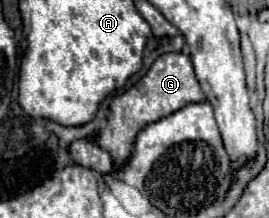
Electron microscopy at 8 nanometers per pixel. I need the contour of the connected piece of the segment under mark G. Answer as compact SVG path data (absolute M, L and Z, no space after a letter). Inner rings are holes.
M166 52L156 58L156 62L150 66L148 74L140 82L136 82L130 90L126 90L124 94L116 96L110 102L110 112L114 118L110 120L110 126L106 126L100 132L98 146L104 148L106 152L110 152L110 156L114 158L116 164L124 164L132 154L132 144L134 144L136 134L144 126L148 126L164 116L170 116L172 112L184 108L186 104L204 102L204 100L206 100L206 96L204 96L202 88L198 86L190 56L184 52Z

